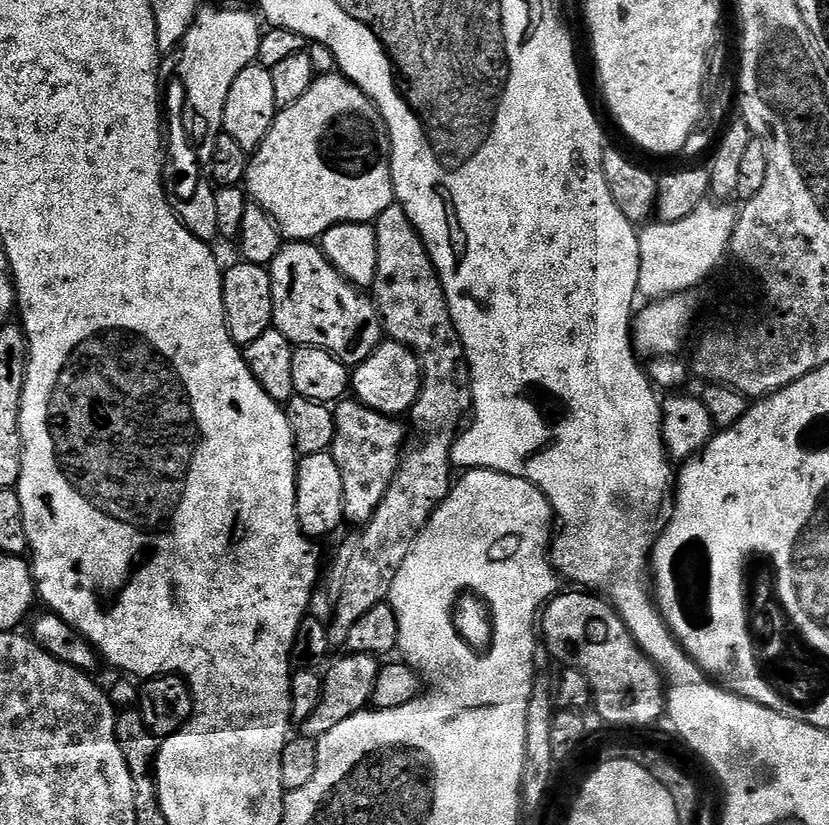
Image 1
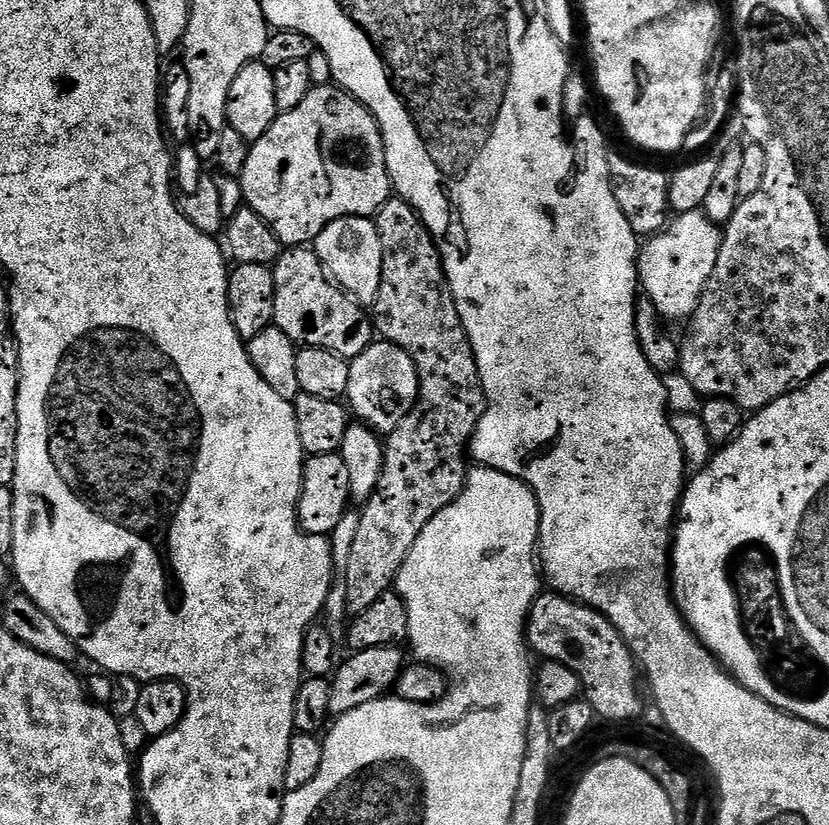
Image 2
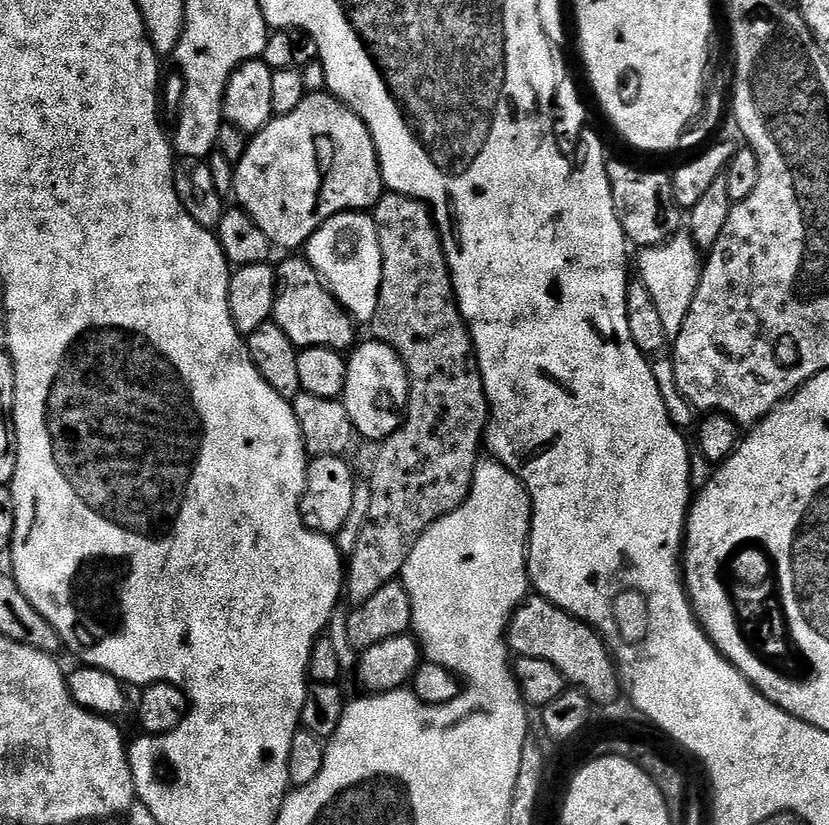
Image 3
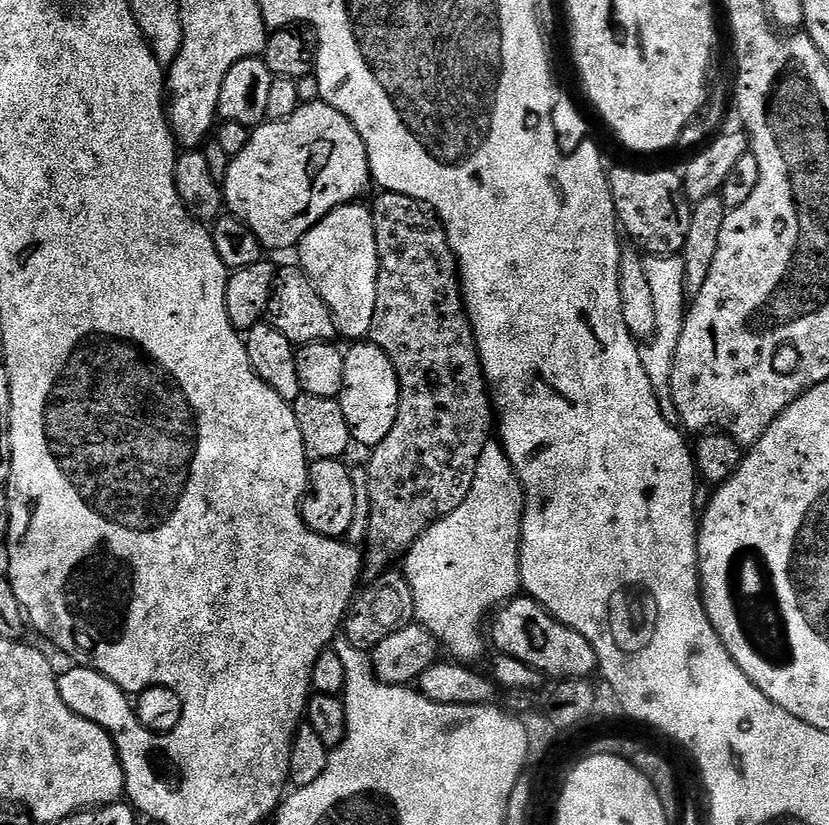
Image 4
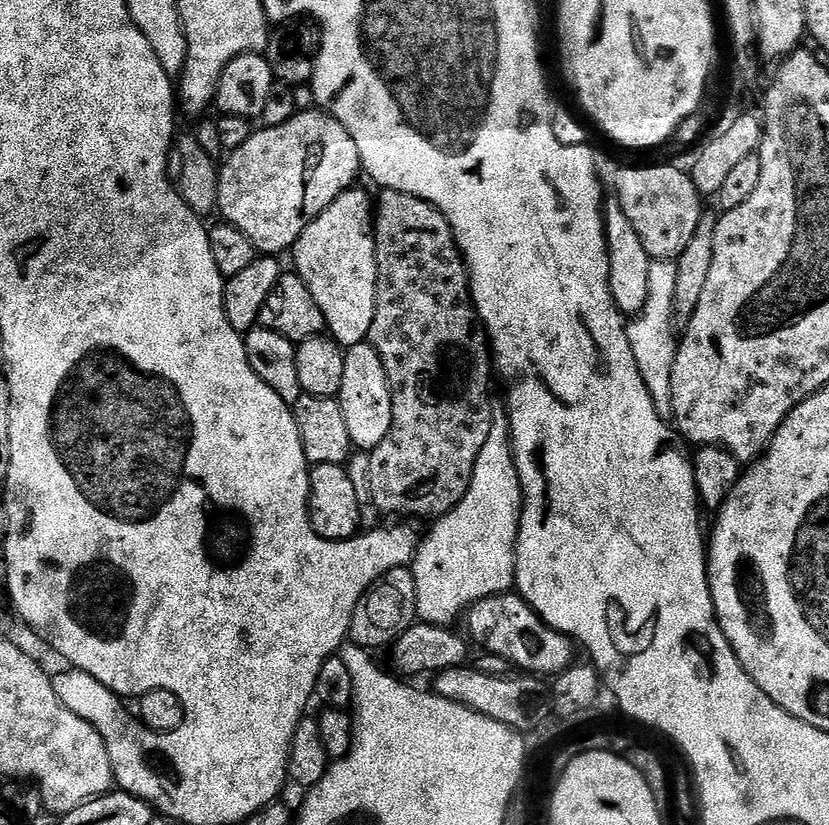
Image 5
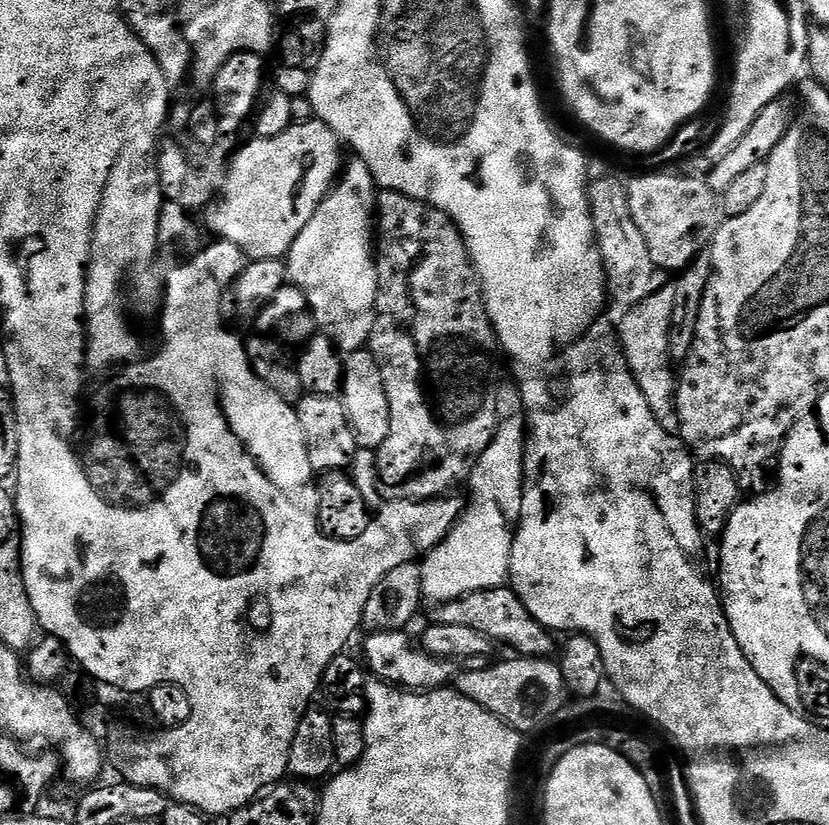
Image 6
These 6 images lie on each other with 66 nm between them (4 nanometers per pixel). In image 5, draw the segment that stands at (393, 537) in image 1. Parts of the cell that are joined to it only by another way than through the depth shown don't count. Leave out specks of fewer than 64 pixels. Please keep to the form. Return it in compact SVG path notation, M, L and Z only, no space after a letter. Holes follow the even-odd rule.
M389 188L383 189L379 193L380 197L375 197L374 200L374 235L376 238L376 309L374 310L374 322L370 326L368 331L367 343L372 345L373 350L378 354L378 358L382 358L382 366L386 370L386 378L388 379L388 385L392 391L392 425L390 426L390 434L386 434L386 438L382 438L382 442L377 448L371 449L368 460L370 462L369 474L368 474L368 490L372 495L372 504L377 508L380 514L386 514L396 516L392 518L412 518L408 516L432 516L431 518L439 518L452 511L462 502L462 498L466 494L466 490L470 490L470 478L474 474L474 466L478 462L478 454L482 450L482 446L486 443L486 438L490 438L490 426L492 425L492 410L494 407L494 401L488 397L488 387L491 386L492 380L494 381L494 365L492 357L490 355L490 345L488 337L481 325L480 318L476 314L476 307L472 304L472 293L470 291L470 285L468 283L468 268L464 264L464 258L460 255L460 247L456 244L454 234L450 230L450 226L446 222L446 218L433 204L427 204L422 198L414 198L410 194L405 192L399 192L398 190L390 190Z

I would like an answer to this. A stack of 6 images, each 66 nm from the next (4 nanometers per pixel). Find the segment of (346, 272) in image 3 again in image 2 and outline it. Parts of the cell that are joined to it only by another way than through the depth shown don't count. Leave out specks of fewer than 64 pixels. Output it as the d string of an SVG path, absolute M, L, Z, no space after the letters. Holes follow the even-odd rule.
M347 216L330 222L330 226L326 226L322 230L322 234L316 236L314 251L316 257L320 259L325 273L339 287L343 288L357 304L370 306L374 303L378 294L378 282L382 282L382 240L378 238L375 219L367 216Z

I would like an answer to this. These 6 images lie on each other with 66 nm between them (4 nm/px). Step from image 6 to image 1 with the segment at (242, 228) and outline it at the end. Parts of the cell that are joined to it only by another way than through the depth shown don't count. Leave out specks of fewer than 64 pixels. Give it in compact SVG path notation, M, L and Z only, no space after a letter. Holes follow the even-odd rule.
M339 74L317 76L312 81L310 90L306 90L306 94L302 94L302 98L298 98L298 102L277 111L276 120L272 124L270 134L266 134L266 138L262 141L260 147L251 153L248 161L246 192L255 204L262 206L262 210L266 210L266 214L272 216L272 221L279 228L281 237L292 242L319 241L324 232L330 230L335 224L372 224L382 214L382 210L386 210L394 202L394 193L392 191L392 143L388 137L388 127L384 125L384 119L377 110L376 103L361 88L354 86L344 76Z

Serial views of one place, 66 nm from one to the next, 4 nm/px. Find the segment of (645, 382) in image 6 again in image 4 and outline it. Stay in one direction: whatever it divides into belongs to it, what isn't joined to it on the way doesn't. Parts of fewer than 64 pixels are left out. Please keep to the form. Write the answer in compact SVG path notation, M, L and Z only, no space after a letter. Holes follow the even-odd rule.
M649 255L645 259L644 265L646 266L646 278L650 282L650 291L654 293L654 326L656 330L653 335L647 337L646 342L639 345L642 370L646 370L650 382L654 386L654 394L660 403L662 418L666 418L666 422L679 425L680 415L678 406L674 406L674 394L672 393L672 375L674 374L674 358L678 350L678 338L682 334L686 315L684 262L679 255Z

